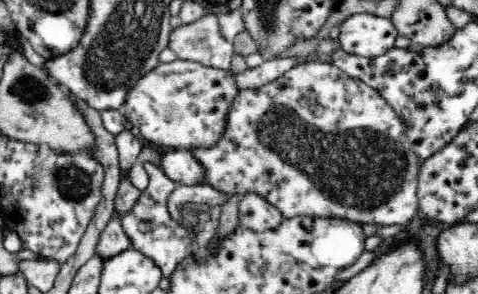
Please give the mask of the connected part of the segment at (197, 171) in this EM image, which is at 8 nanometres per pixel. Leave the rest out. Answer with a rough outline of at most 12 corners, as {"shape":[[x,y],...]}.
{"shape":[[158,148],[165,175],[201,185],[203,164],[191,151]]}

